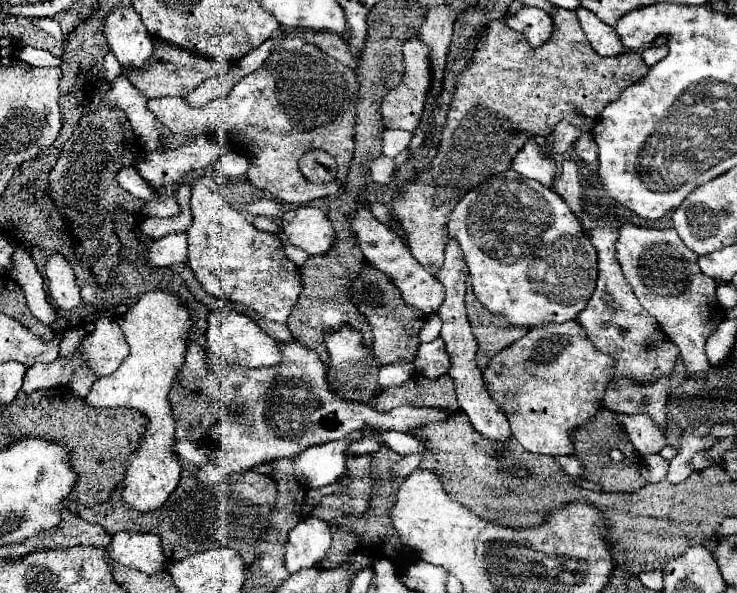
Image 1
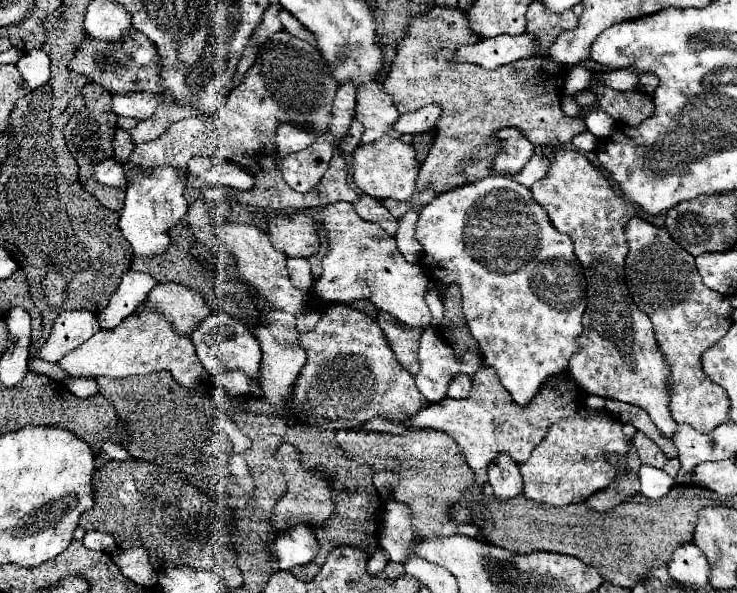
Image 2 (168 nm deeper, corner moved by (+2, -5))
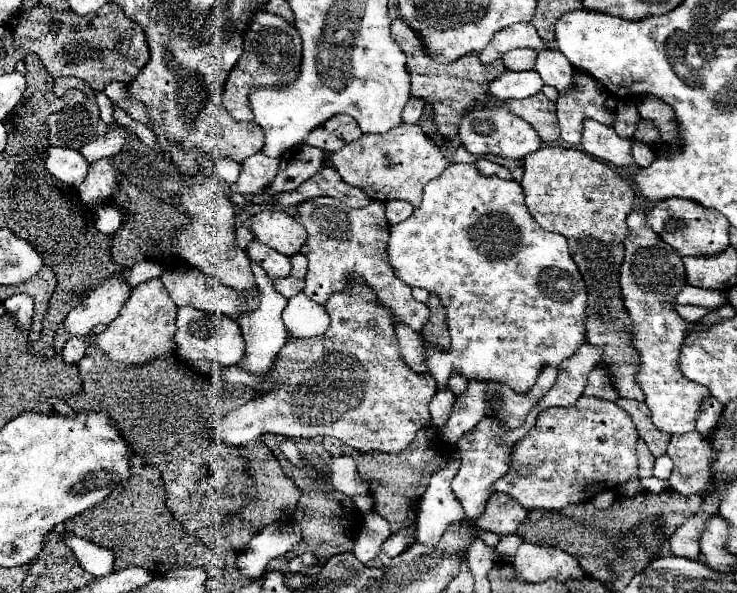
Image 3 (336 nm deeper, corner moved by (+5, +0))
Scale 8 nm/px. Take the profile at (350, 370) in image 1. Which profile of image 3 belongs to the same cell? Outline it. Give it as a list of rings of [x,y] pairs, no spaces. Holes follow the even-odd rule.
[[[352,276],[350,288],[332,294],[324,306],[332,320],[328,330],[320,336],[288,340],[276,356],[276,390],[228,412],[212,428],[214,442],[244,446],[266,432],[288,438],[334,436],[358,452],[398,454],[414,440],[420,428],[430,426],[432,418],[428,412],[428,404],[436,394],[436,382],[428,372],[426,376],[416,374],[402,360],[394,334],[394,314],[378,302],[370,286],[366,286],[362,278]]]

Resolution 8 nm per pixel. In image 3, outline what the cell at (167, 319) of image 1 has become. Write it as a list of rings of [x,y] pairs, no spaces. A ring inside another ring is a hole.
[[[174,268],[174,270],[166,270],[162,274],[162,282],[170,294],[170,298],[174,300],[174,304],[180,306],[192,306],[198,310],[208,310],[208,312],[216,312],[216,314],[226,314],[230,318],[238,318],[244,312],[252,312],[258,308],[260,304],[260,290],[246,290],[244,294],[236,294],[236,290],[208,278],[206,274],[202,274],[196,268]]]

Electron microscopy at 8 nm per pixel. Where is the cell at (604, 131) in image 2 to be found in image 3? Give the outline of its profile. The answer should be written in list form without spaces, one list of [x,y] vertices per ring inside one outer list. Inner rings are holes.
[[[556,48],[540,50],[538,56],[536,56],[536,66],[534,68],[540,74],[540,78],[544,80],[544,84],[550,84],[560,92],[562,92],[562,86],[574,86],[572,84],[574,66]]]

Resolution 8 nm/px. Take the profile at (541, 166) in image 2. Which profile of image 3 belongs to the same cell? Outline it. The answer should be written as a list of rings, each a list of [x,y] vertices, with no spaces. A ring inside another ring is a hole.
[[[482,158],[482,160],[478,160],[478,162],[476,162],[476,170],[480,170],[480,174],[482,174],[482,176],[498,176],[498,178],[512,178],[510,170],[506,170],[506,168],[504,168],[504,166],[500,166],[500,164],[494,164],[494,162],[486,160],[486,158]]]

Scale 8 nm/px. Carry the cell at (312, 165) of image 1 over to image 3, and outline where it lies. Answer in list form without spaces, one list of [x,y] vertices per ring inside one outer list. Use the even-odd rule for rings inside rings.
[[[296,146],[292,150],[286,150],[280,158],[280,168],[274,178],[274,182],[268,186],[266,192],[266,204],[274,204],[276,196],[282,192],[290,192],[298,188],[302,182],[312,178],[312,174],[318,172],[326,158],[324,150],[318,150],[314,146]]]

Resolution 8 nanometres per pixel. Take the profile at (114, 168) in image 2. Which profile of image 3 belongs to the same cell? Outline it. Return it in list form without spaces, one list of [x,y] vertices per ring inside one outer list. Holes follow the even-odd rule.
[[[48,146],[42,150],[42,160],[48,172],[62,184],[78,188],[80,182],[86,178],[86,172],[90,168],[88,162],[80,156],[78,150],[64,148],[64,146]]]

